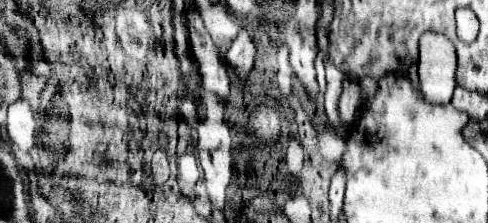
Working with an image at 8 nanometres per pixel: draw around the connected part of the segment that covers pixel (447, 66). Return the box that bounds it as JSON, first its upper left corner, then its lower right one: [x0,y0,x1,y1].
[420,32,456,104]

